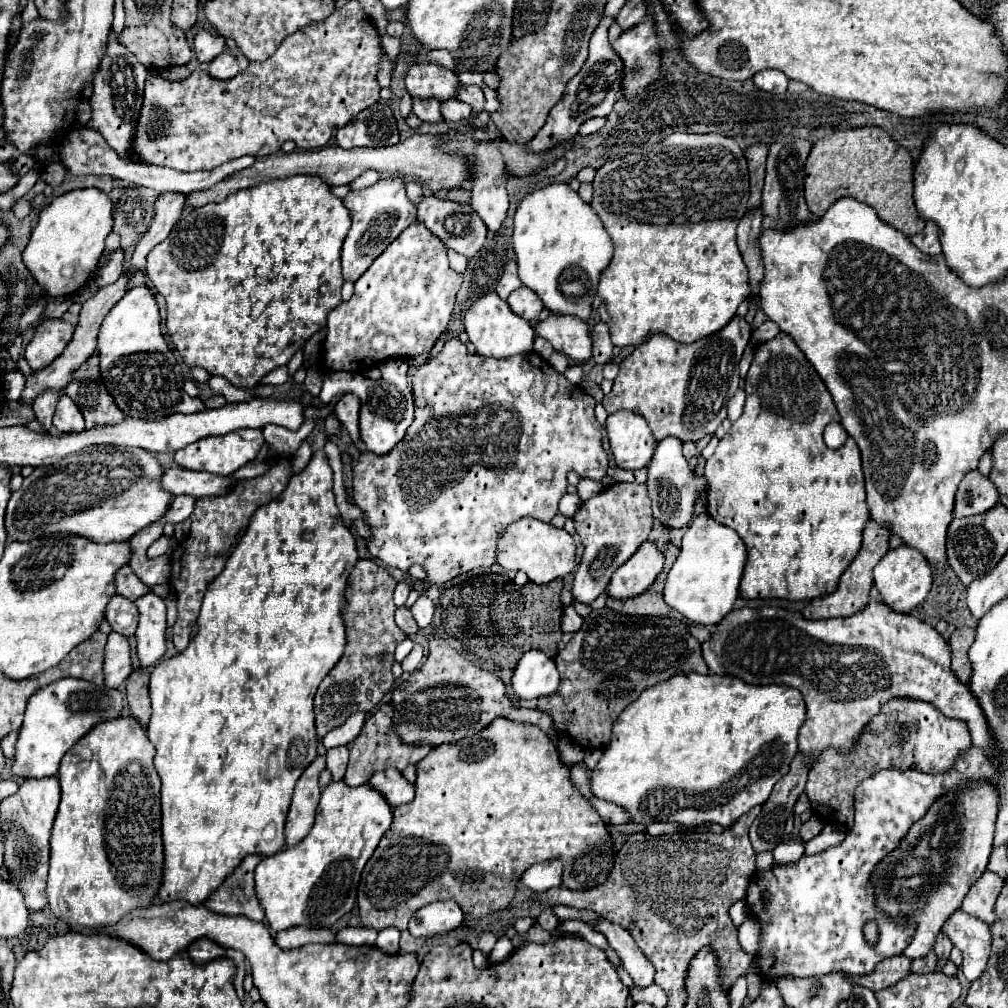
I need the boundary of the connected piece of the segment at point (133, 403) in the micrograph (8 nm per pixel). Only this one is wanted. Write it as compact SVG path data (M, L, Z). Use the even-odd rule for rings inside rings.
M148 286L130 288L110 310L98 334L100 376L116 406L130 418L160 420L170 414L194 414L206 410L200 398L184 392L184 370L172 354L160 330L158 304Z

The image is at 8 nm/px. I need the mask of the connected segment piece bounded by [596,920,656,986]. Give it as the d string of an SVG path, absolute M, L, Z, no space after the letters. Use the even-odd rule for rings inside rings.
M600 920L596 924L596 928L608 938L610 946L618 952L624 968L628 970L628 974L632 976L636 986L654 984L654 974L656 974L654 966L646 960L646 956L638 948L638 944L628 936L628 932L622 926L612 924L608 920Z

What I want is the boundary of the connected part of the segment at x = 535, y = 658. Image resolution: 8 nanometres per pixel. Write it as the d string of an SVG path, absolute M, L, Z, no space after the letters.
M538 650L526 652L512 674L512 690L516 700L536 700L550 696L558 690L558 684L560 676L554 660Z

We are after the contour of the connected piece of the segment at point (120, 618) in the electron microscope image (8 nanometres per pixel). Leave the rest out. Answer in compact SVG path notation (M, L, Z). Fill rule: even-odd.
M112 596L110 604L106 606L106 620L110 622L114 632L132 636L138 626L138 608L128 598Z

